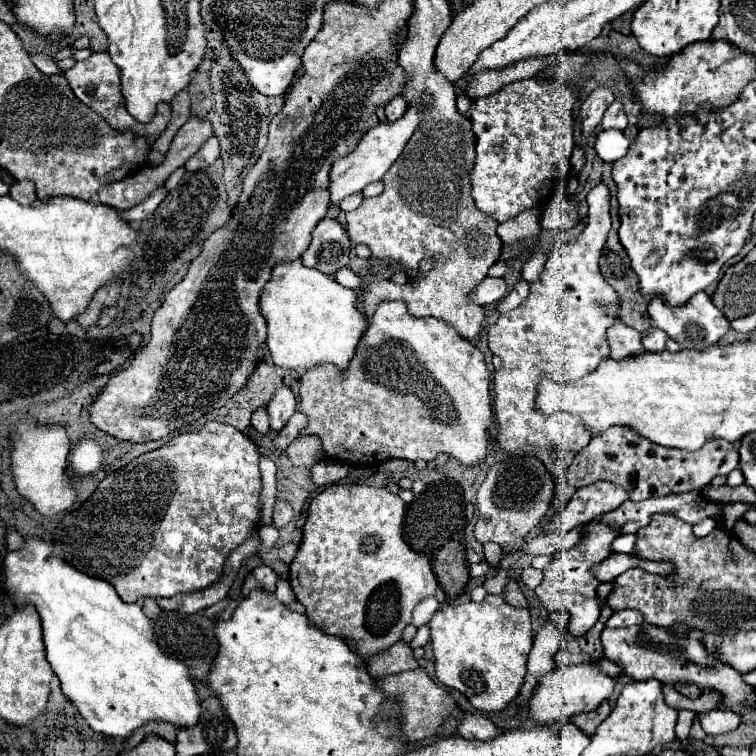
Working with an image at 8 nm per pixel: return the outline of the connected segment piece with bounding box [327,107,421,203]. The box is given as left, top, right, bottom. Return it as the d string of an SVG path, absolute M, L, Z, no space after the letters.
M407 109L405 115L395 121L395 123L379 123L377 127L371 127L359 141L359 145L355 147L355 151L347 153L347 157L341 157L339 161L335 161L335 165L331 167L331 177L329 177L329 197L331 203L341 203L341 199L345 199L347 195L353 193L361 193L369 183L373 181L381 181L383 175L387 173L387 169L393 165L393 161L401 155L405 143L409 141L409 137L413 135L413 131L417 129L421 121L421 109Z

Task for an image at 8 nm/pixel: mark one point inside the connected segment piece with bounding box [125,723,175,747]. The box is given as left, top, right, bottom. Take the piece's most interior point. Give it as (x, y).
(163, 730)

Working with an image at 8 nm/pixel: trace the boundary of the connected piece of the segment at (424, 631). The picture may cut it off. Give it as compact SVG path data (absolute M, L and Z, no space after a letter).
M422 626L418 628L416 636L411 641L410 646L415 649L418 647L424 647L430 640L430 630L428 626Z

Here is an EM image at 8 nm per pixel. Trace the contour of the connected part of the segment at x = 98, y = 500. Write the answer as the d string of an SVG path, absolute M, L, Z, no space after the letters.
M209 421L203 425L201 431L197 433L183 433L173 437L171 441L167 441L163 447L143 453L139 457L135 457L133 461L129 461L123 469L107 475L95 489L95 493L75 511L67 513L63 517L63 521L59 523L55 537L53 537L53 545L57 549L57 557L63 557L65 561L69 561L71 565L75 565L79 571L109 581L119 597L127 603L139 601L143 597L175 597L179 593L189 593L189 591L201 591L211 587L213 583L219 581L219 577L223 575L225 569L225 561L229 557L229 553L233 549L237 549L243 541L247 541L251 537L253 531L259 529L261 523L261 507L259 507L259 495L261 495L261 471L259 471L259 447L241 431L237 431L231 425L225 423L217 423L217 421Z

